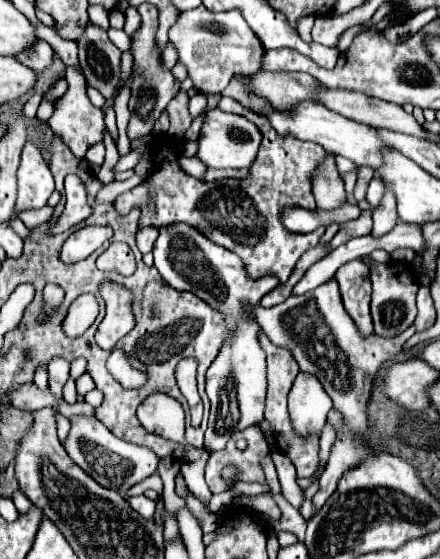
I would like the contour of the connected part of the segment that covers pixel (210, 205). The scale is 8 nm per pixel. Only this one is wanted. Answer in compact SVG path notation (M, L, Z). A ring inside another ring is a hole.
M222 96L218 103L218 108L225 112L247 117L263 133L263 143L261 143L257 161L251 167L251 175L247 179L243 179L243 181L239 181L239 179L221 179L221 181L215 181L215 183L203 183L199 179L193 179L191 175L187 175L180 168L178 163L179 152L176 146L170 142L173 139L170 137L157 137L161 141L155 143L155 147L153 147L153 173L151 173L151 177L145 183L141 183L139 187L119 195L113 205L115 205L115 209L117 209L117 213L121 217L129 215L131 209L137 207L141 211L139 227L157 227L157 229L161 229L161 227L169 227L169 225L175 225L175 223L187 223L187 225L195 227L205 237L209 237L213 243L237 253L243 259L245 269L247 269L251 279L259 279L265 273L291 273L295 263L299 261L299 257L319 243L319 239L325 233L325 229L319 227L313 233L291 233L281 223L281 211L285 207L309 207L309 209L315 209L311 181L313 181L313 173L315 173L317 165L321 165L321 161L325 161L327 153L317 143L301 141L297 137L281 137L269 125L267 117L263 117L259 113L253 113L251 109L243 107L241 103L237 103L233 98ZM151 193L155 195L155 209L153 211L147 209L147 199L149 199Z

